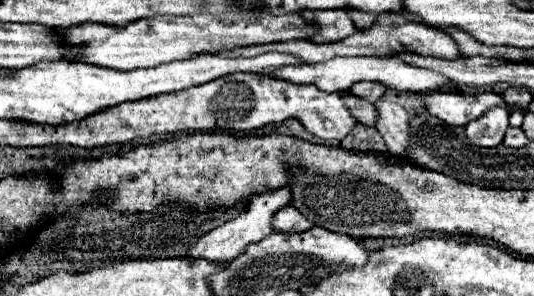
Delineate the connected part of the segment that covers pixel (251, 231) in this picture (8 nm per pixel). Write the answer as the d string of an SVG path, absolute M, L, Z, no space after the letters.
M285 184L283 188L273 188L273 190L267 190L267 192L261 192L261 194L255 194L251 198L251 202L247 202L247 208L233 220L225 222L223 226L211 230L209 234L205 234L197 246L193 246L189 250L189 258L205 258L205 260L211 260L211 262L231 262L235 260L235 256L243 254L247 250L249 244L255 244L259 240L263 240L265 236L273 234L273 216L279 208L291 204L293 200L293 194L291 194L291 184Z

